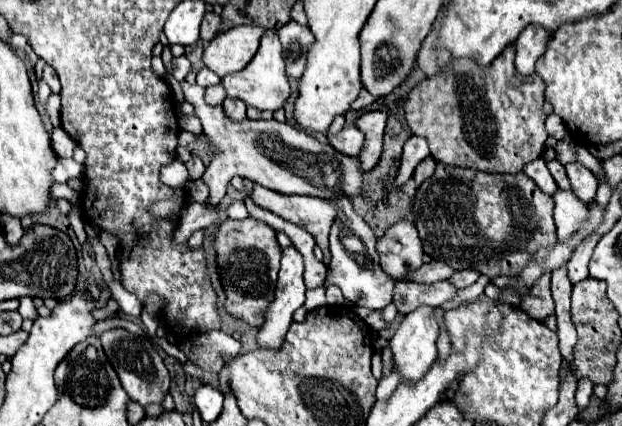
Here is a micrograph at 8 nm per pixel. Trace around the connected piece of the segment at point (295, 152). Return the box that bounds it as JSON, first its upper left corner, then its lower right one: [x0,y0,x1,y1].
[181,81,361,209]

